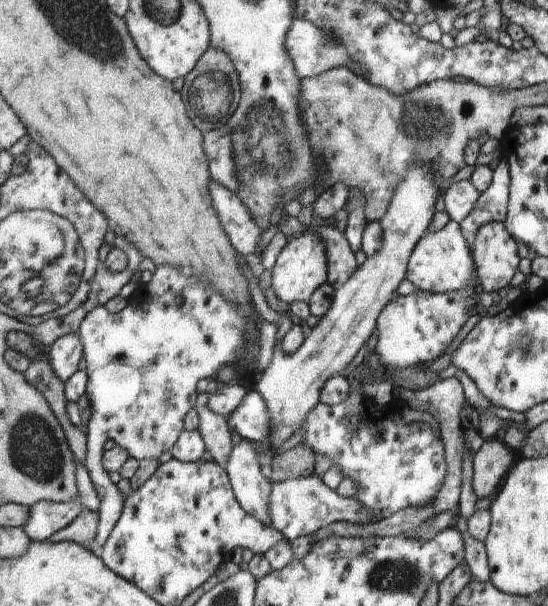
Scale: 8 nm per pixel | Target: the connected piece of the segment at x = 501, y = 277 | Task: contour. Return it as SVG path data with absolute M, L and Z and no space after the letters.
M488 222L476 232L472 246L474 272L480 292L495 292L505 288L517 272L520 257L517 242L507 232L504 223Z

